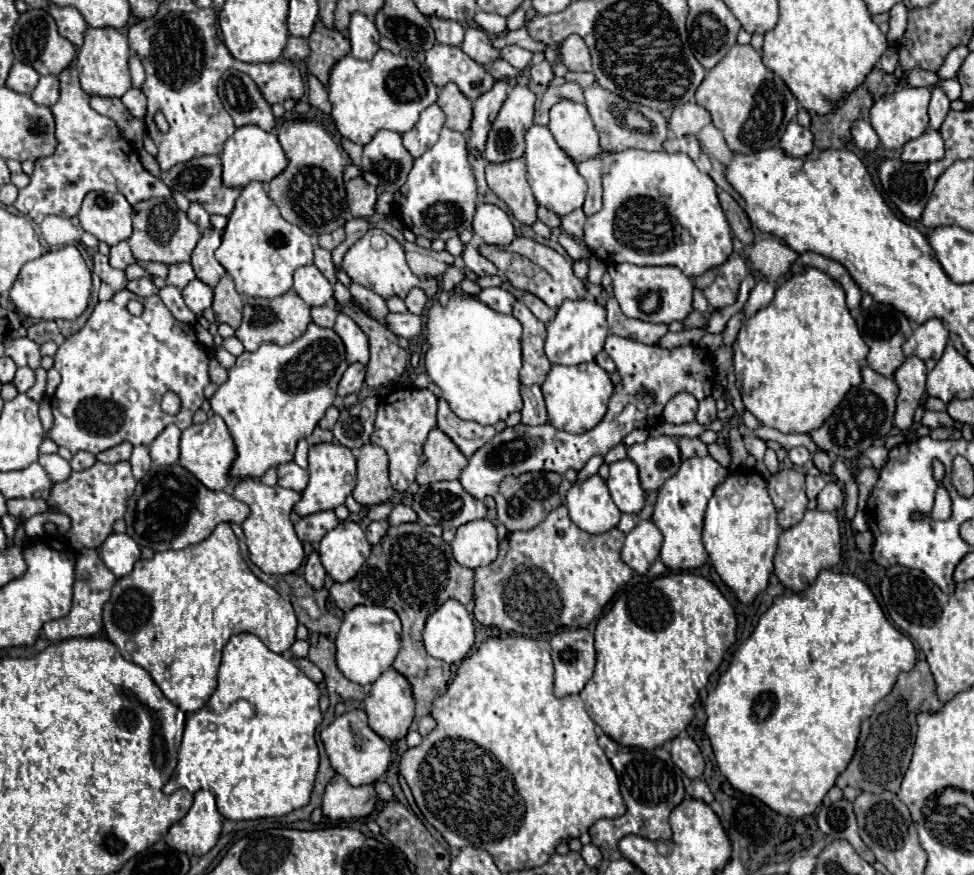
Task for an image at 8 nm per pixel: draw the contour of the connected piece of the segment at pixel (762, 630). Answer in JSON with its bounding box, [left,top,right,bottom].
[703,570,916,818]

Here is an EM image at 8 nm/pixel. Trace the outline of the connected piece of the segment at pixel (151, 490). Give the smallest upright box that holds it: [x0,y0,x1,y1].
[126,464,250,552]

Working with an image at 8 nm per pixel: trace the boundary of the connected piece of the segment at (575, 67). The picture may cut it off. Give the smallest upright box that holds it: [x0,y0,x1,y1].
[558,36,590,72]

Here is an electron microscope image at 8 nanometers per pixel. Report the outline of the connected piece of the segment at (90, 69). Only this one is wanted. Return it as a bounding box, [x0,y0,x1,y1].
[76,28,132,98]

